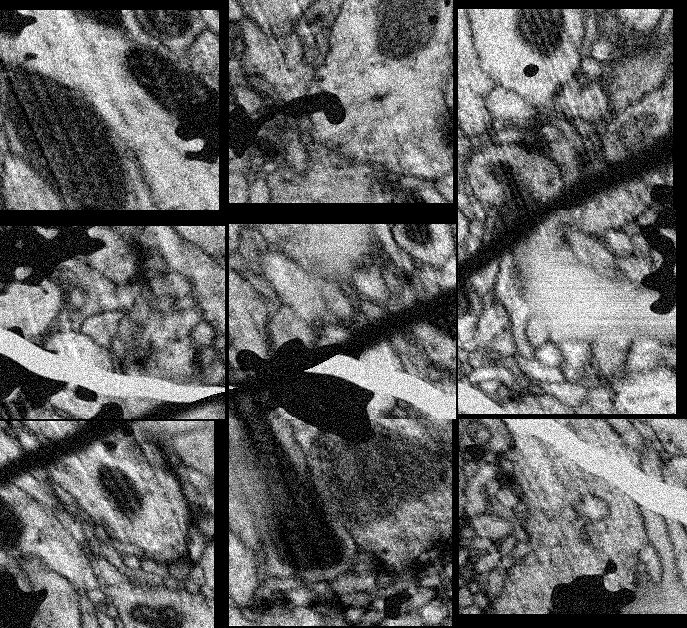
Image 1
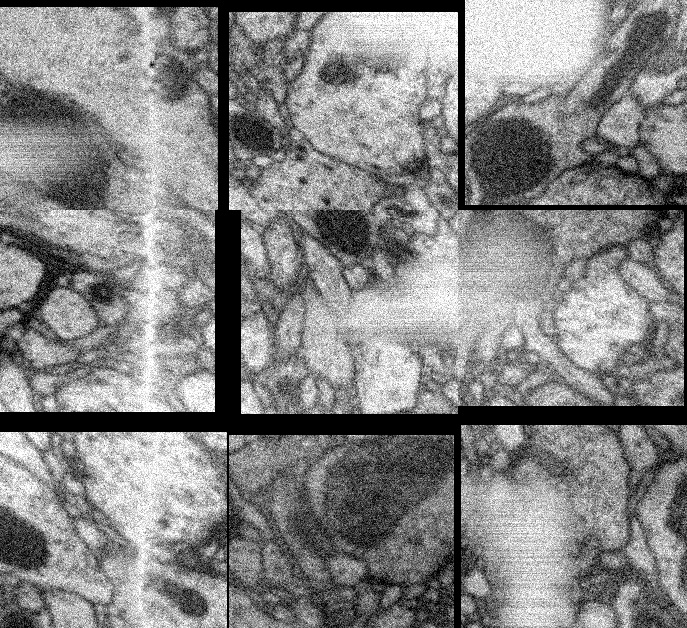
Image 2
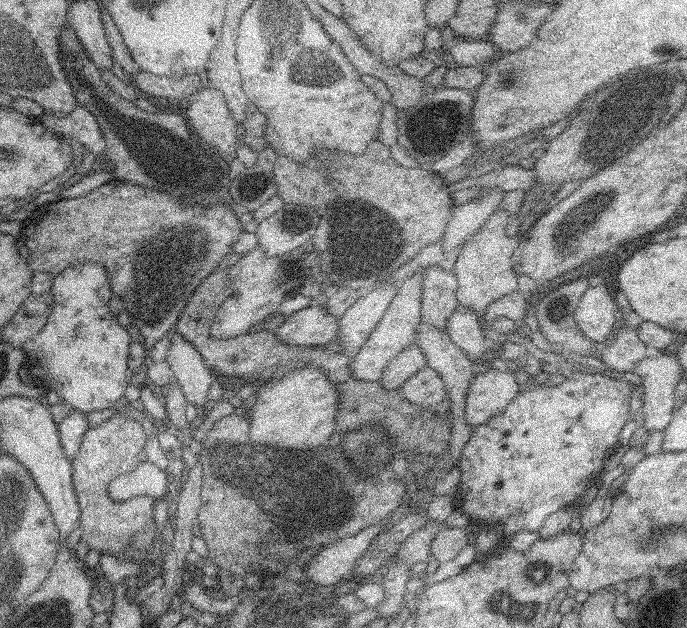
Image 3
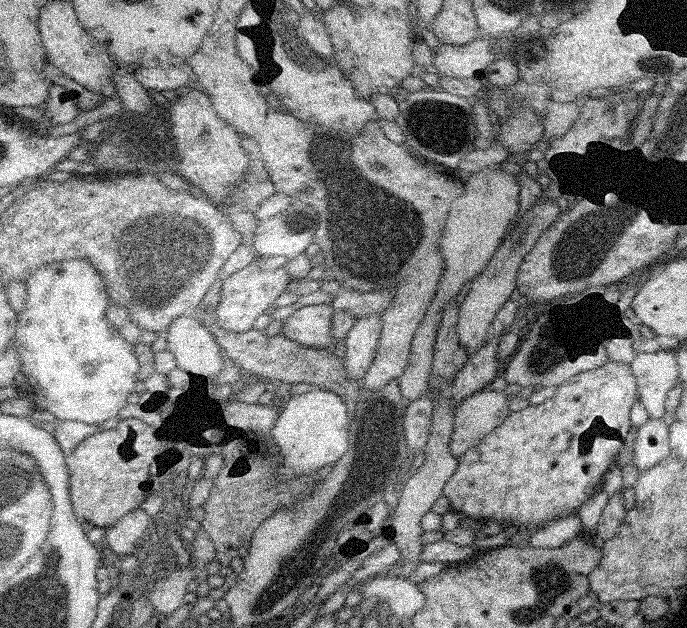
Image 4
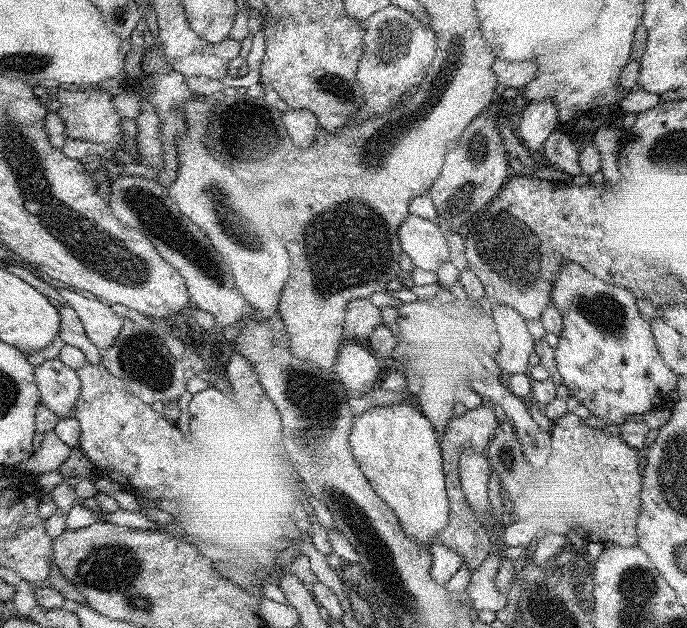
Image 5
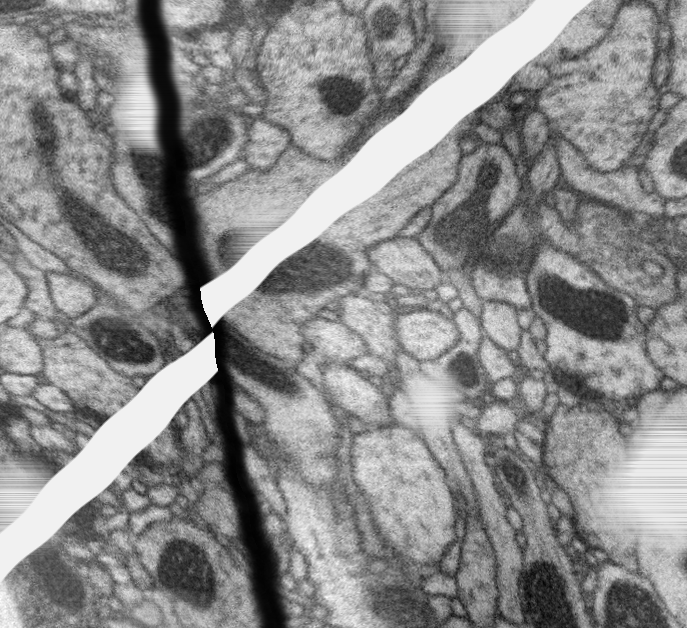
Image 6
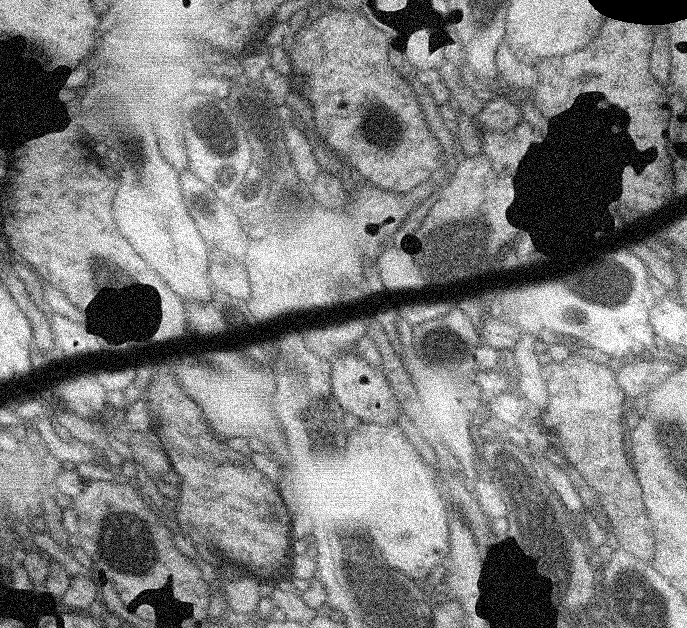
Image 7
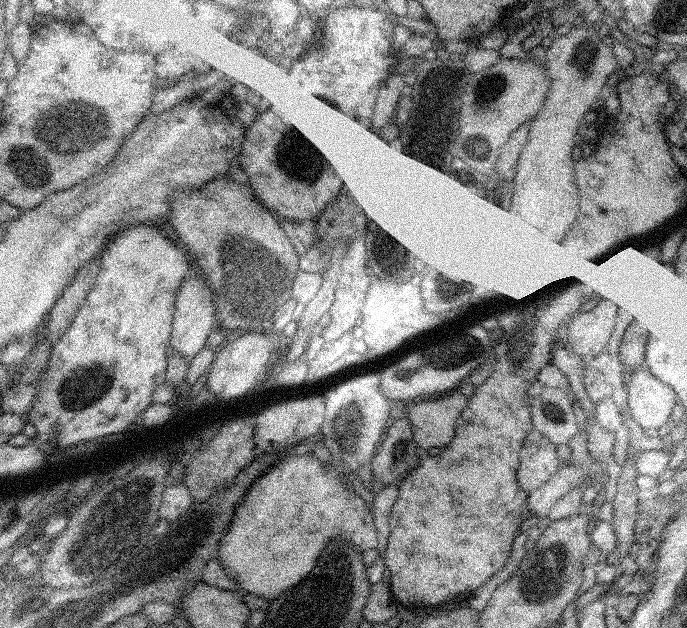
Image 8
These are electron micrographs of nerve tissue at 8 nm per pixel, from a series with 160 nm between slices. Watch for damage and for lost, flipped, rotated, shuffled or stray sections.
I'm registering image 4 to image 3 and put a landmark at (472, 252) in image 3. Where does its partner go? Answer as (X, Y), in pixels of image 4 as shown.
(487, 249)

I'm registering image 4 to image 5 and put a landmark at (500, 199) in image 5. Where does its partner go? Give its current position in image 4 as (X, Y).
(178, 196)

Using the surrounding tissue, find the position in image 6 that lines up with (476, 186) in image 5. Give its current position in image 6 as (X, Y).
(483, 196)

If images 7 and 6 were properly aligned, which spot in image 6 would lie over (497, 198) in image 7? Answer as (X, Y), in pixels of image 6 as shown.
(496, 192)

